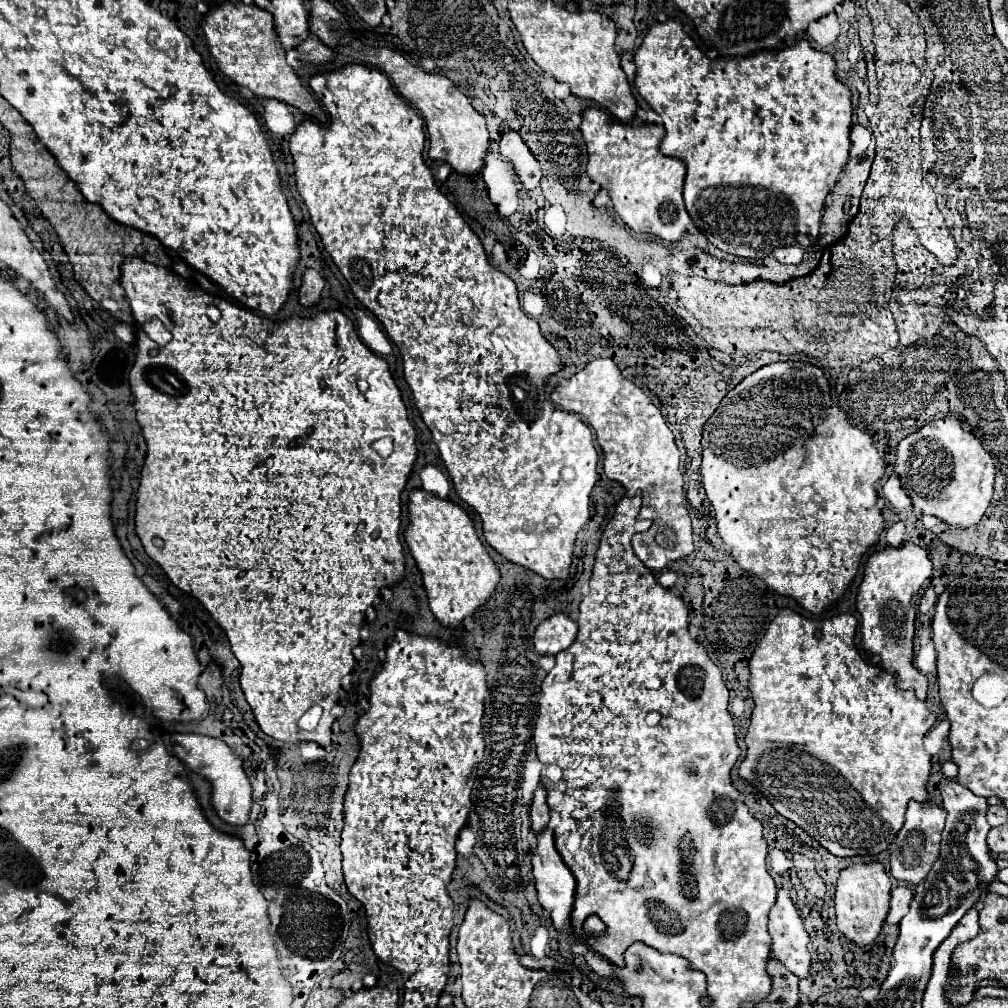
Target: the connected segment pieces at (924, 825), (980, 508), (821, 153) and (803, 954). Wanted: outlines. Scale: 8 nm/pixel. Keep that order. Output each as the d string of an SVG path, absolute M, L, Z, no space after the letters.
M909 801L907 815L905 815L905 825L897 833L895 841L889 847L891 849L891 869L889 869L889 873L895 879L911 883L911 885L917 885L919 881L923 881L927 877L931 865L939 857L939 841L941 841L943 827L945 827L945 809L941 805L937 805L935 801L925 801L925 803Z
M957 417L931 421L901 439L893 471L899 475L901 487L911 497L913 507L953 527L971 527L979 523L993 495L993 459L979 439L961 427Z
M670 18L649 29L633 61L637 65L635 87L659 113L667 131L661 151L687 165L683 197L695 225L727 253L801 263L805 249L817 239L825 199L843 173L851 149L851 91L837 79L833 55L817 51L807 39L801 39L797 45L751 57L709 59L683 31L682 23Z
M777 891L777 903L769 913L769 933L773 939L771 955L783 963L799 981L811 977L811 953L807 951L809 933L791 903L789 891Z

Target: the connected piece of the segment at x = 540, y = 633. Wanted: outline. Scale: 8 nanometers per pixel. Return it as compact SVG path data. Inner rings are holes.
M565 613L553 615L543 621L533 635L533 645L539 655L557 655L567 649L577 635L577 623Z

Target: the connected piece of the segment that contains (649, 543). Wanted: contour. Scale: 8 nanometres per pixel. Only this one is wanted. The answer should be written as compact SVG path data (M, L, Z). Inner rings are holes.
M595 359L589 365L585 365L579 373L575 373L565 385L557 385L551 393L551 401L565 411L575 411L579 415L585 415L583 419L593 427L597 435L597 443L603 449L605 475L625 485L627 491L641 491L643 505L639 519L651 519L653 525L649 531L637 533L633 537L633 551L645 563L645 567L651 571L661 571L669 561L685 559L687 555L691 555L693 553L691 519L687 507L683 505L685 497L683 497L683 475L679 469L679 449L661 411L651 403L651 399L643 393L643 389L627 381L611 359Z

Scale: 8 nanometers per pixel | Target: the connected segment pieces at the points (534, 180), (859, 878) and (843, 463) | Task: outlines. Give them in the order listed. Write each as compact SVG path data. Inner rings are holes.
M507 131L501 139L501 155L515 167L525 189L535 189L541 181L541 165L515 131Z
M879 861L853 863L845 867L839 873L835 891L835 911L839 931L857 945L873 943L881 933L883 921L889 913L889 899L891 899L891 879Z
M779 361L779 363L765 365L765 367L757 369L755 373L747 375L739 385L735 385L721 399L721 403L719 403L717 411L711 415L711 419L705 421L701 445L703 445L701 475L703 475L705 493L715 509L717 531L719 531L721 539L725 541L725 545L731 547L731 555L737 561L737 565L743 571L761 577L773 591L793 597L803 609L807 609L811 613L821 613L825 607L829 607L833 601L837 601L843 595L843 591L847 589L847 585L851 583L851 579L857 575L859 563L861 563L867 547L875 545L879 541L881 531L885 529L885 519L877 507L877 491L875 491L877 481L883 477L885 463L879 457L871 435L849 425L849 421L845 419L845 413L833 403L831 389L829 389L829 383L827 383L823 371L819 367L815 367L811 363L803 363L803 361ZM771 441L787 441L789 447L785 447L785 449L771 447Z

